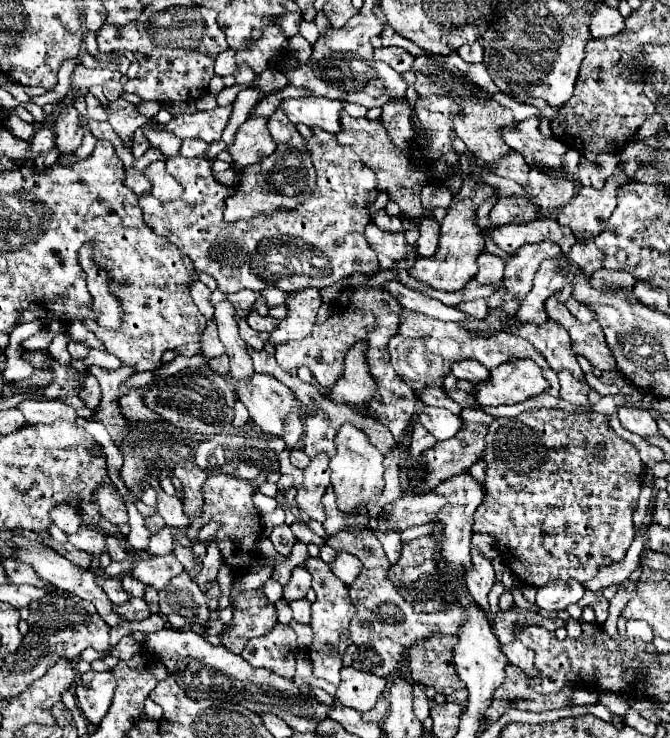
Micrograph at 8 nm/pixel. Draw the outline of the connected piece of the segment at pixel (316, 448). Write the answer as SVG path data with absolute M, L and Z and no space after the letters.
M319 411L317 415L305 417L305 437L303 437L303 451L313 459L317 453L327 453L329 457L335 455L335 431L329 427L325 415Z

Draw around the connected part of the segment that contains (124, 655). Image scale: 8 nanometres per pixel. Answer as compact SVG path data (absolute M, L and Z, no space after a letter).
M127 635L127 637L123 637L121 643L111 651L111 655L113 655L113 657L119 657L119 659L129 659L129 655L135 655L139 649L141 649L141 647L135 643L135 639L133 639L131 635Z

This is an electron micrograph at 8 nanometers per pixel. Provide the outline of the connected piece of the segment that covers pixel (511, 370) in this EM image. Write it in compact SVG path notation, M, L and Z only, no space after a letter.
M529 359L509 361L489 371L489 379L473 383L475 407L515 405L547 389L541 367Z

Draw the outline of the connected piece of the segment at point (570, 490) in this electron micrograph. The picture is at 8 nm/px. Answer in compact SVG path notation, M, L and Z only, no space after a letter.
M537 409L537 411L525 411L519 417L499 417L495 419L495 423L491 423L489 427L489 435L487 435L487 449L483 455L483 461L487 463L487 475L485 475L485 499L481 503L481 507L475 511L475 523L473 523L473 531L475 533L487 533L495 539L495 545L499 549L499 553L503 555L505 565L513 571L513 575L521 581L527 583L531 587L541 587L553 579L577 579L579 583L585 583L589 579L593 579L599 571L599 567L603 565L611 565L615 561L621 561L629 549L629 545L633 543L635 531L633 531L633 509L631 505L639 499L639 491L641 491L641 473L645 471L639 451L635 449L635 445L631 445L629 441L621 439L609 425L607 417L601 413L567 413L567 411L559 411L559 409Z

